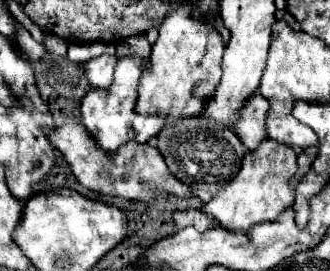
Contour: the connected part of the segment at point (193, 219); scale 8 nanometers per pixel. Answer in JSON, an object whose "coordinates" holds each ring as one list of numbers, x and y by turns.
{"coordinates":[[195,209,175,213,173,219,175,219,175,223,177,223,177,229,183,229,183,227,187,227,187,225,193,225,193,227,199,229,199,231,207,231,207,229,211,229,211,227,217,227,217,223,215,223,213,217,209,217,209,215,201,213,201,211,195,211]]}

